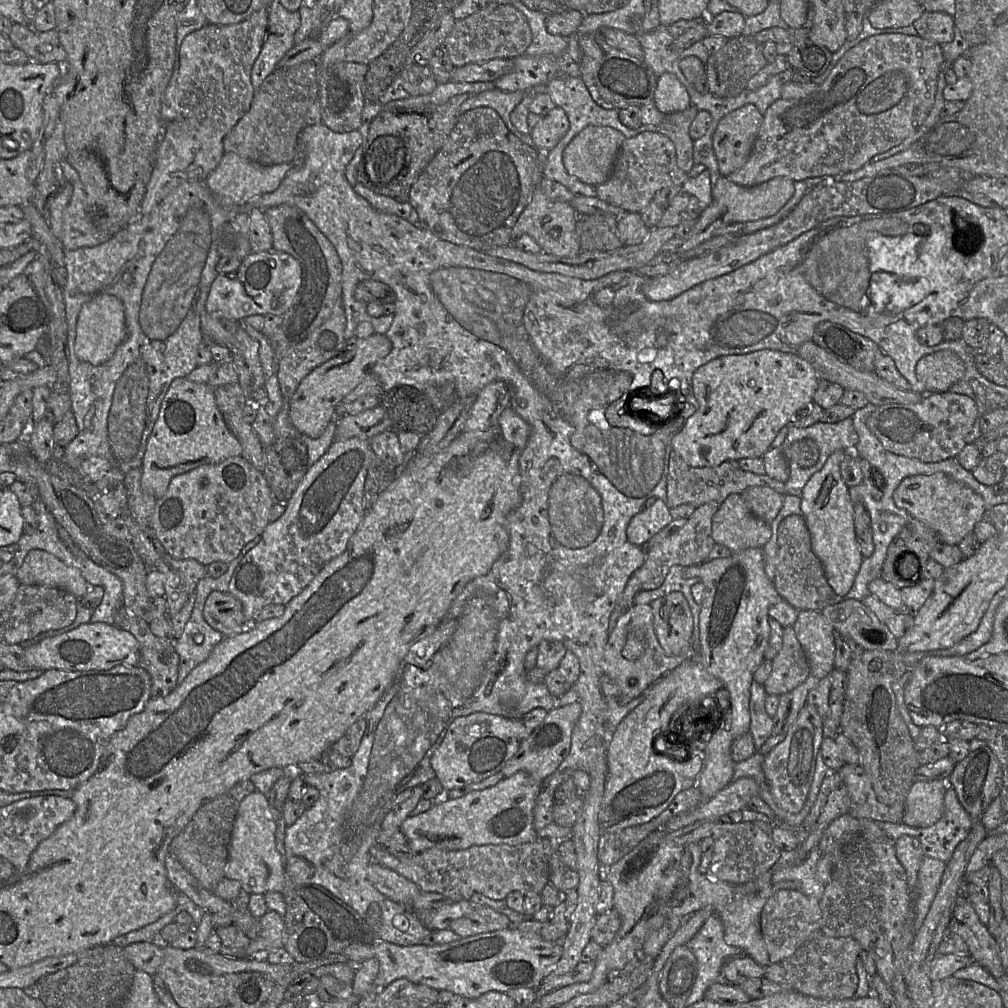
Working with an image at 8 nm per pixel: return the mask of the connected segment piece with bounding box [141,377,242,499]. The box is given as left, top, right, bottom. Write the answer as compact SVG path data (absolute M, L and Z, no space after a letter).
M175 379L161 404L148 438L142 462L142 490L155 499L163 496L171 479L203 464L215 464L242 455L242 446L217 407L214 389L207 383Z

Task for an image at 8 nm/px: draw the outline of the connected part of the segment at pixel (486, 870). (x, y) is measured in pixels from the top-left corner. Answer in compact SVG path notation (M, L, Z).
M399 830L384 832L371 848L374 862L392 869L415 883L421 891L443 894L451 901L469 901L475 893L494 900L503 900L511 892L540 894L549 883L549 859L557 843L539 837L534 842L507 845L486 844L463 850L430 848L413 852L405 835Z

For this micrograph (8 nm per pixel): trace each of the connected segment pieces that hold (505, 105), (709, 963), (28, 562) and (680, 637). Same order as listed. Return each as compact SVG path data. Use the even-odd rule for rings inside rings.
M498 88L486 91L464 101L459 109L459 115L477 108L492 108L499 114L507 128L511 130L511 133L524 143L534 146L531 134L519 132L510 120L511 112L523 100L527 93L525 91L505 92Z
M718 915L709 916L699 928L695 936L687 943L697 959L697 975L692 991L686 1000L686 1006L704 999L705 991L714 983L722 981L721 969L726 961L744 956L744 951L736 946L728 945L724 940L724 927Z
M31 550L26 555L16 577L20 585L60 588L78 600L84 597L90 588L80 571L42 550Z
M671 592L650 603L658 641L668 655L689 656L693 616L685 596Z

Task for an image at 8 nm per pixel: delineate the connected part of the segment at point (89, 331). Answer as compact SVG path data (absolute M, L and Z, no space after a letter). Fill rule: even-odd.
M100 295L86 302L79 313L74 351L77 357L94 366L107 362L118 346L126 339L125 312L123 303L112 295Z

